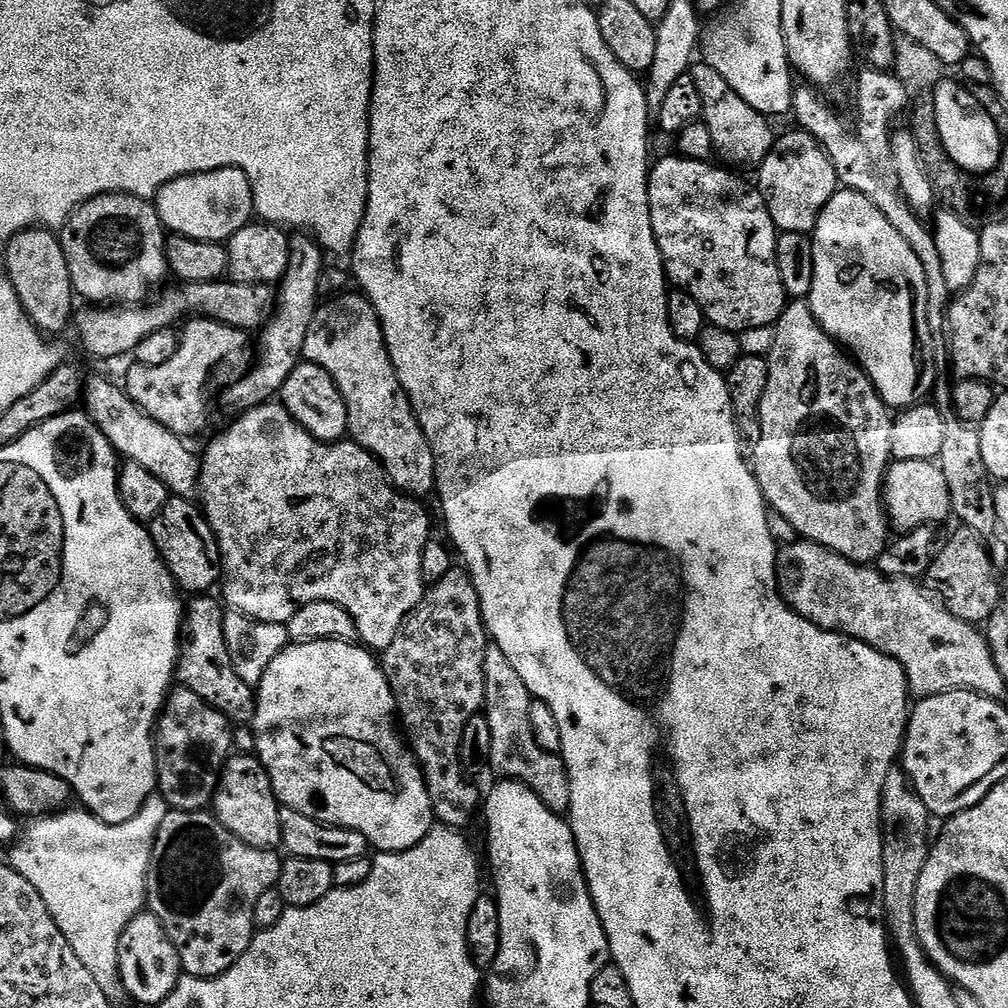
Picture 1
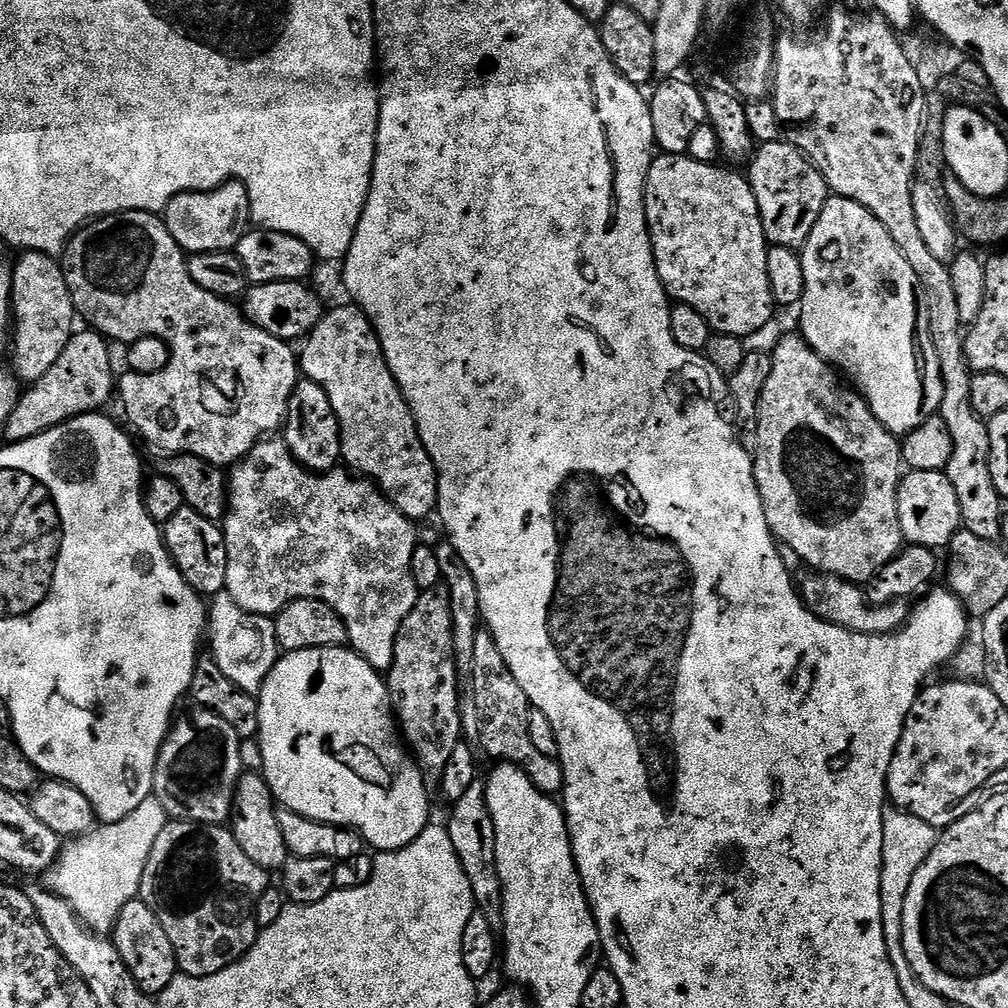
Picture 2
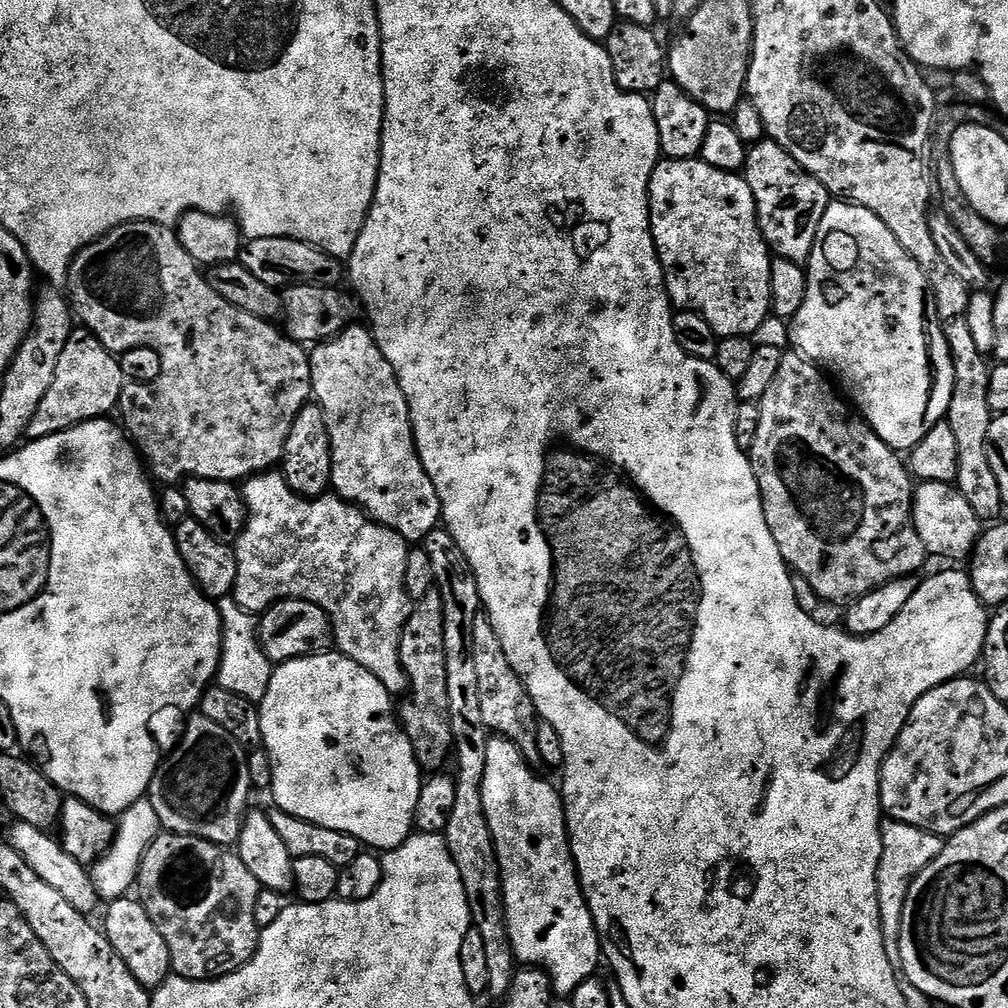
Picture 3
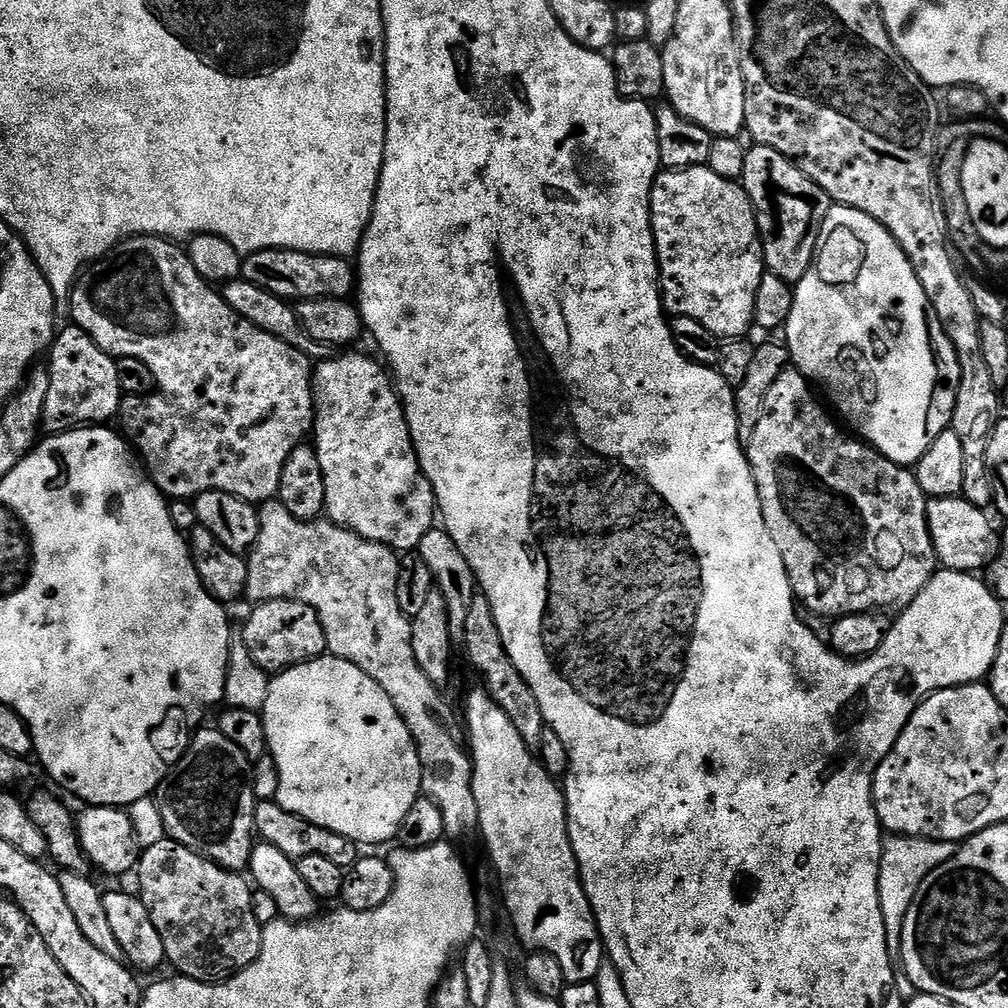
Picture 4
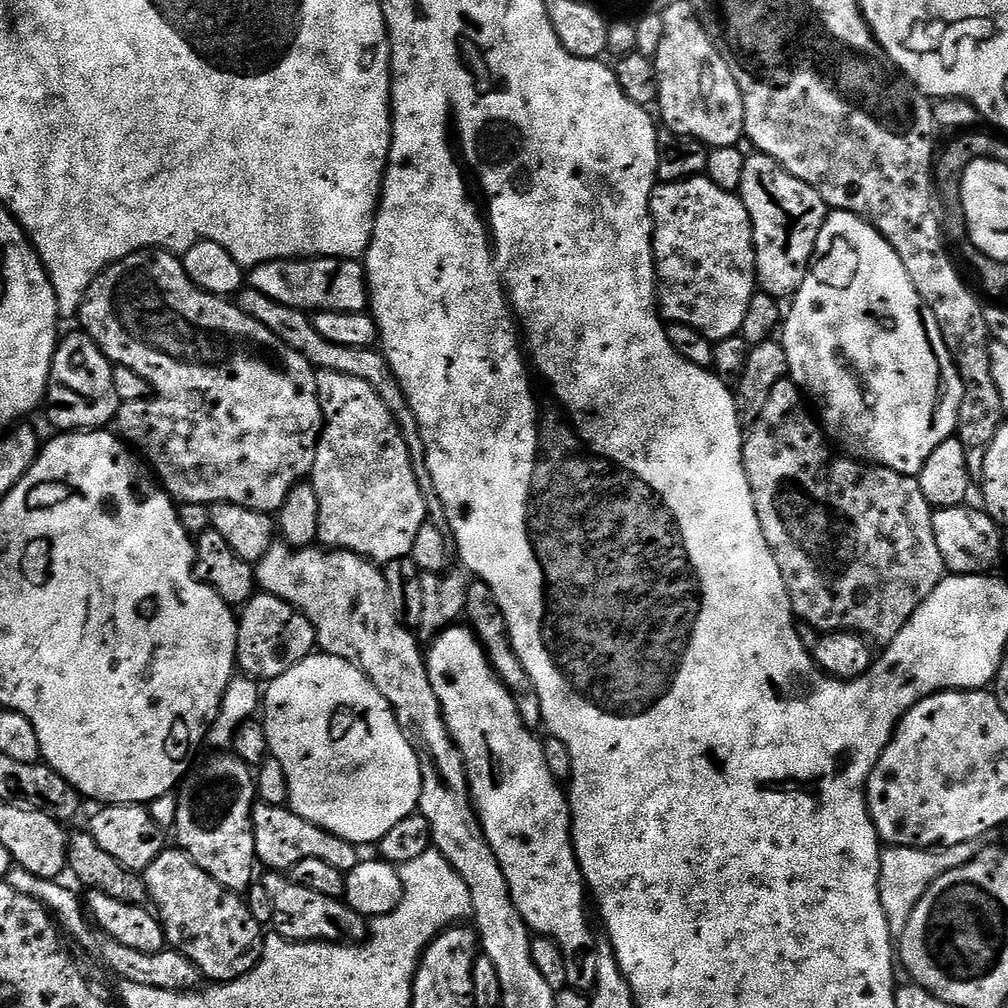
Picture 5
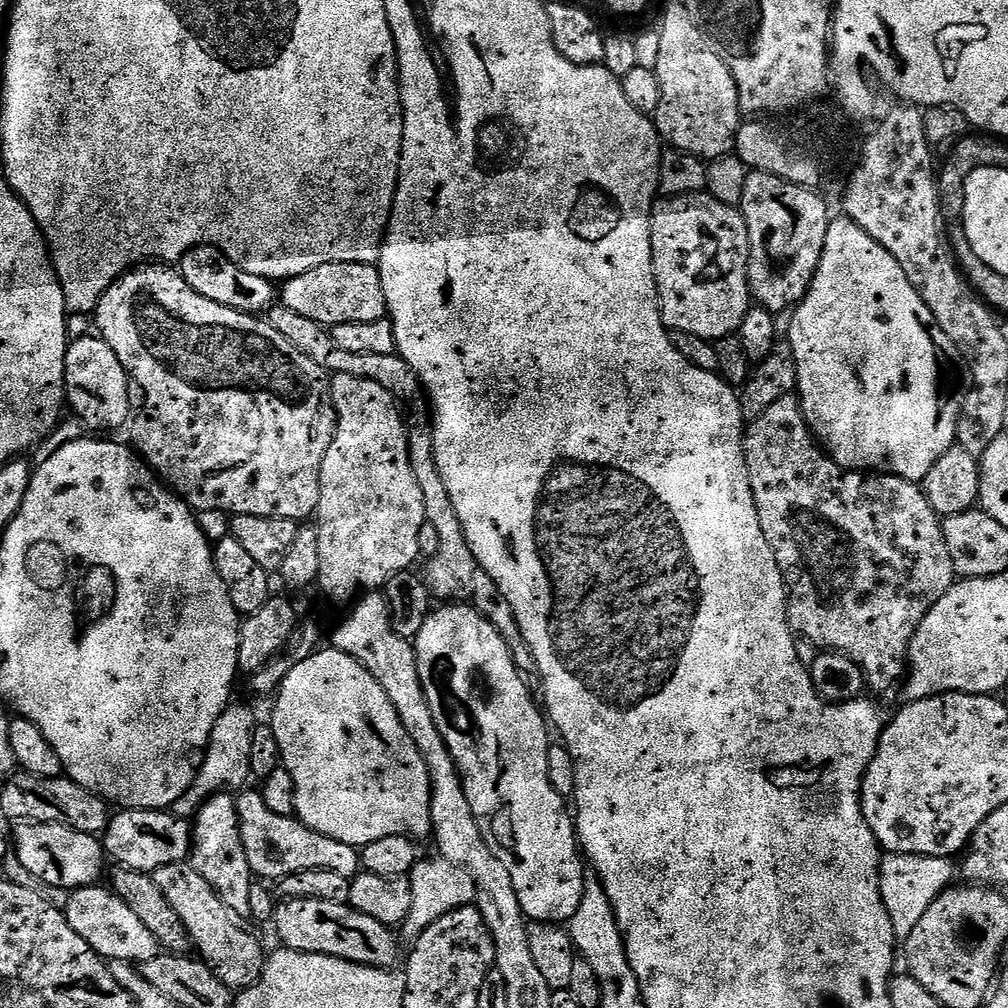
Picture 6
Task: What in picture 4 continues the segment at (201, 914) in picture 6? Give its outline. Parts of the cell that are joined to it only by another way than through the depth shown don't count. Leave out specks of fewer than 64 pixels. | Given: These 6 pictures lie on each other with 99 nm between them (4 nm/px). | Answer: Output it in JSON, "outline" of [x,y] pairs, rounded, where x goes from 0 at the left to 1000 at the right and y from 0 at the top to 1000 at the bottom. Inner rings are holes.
{"outline":[[[170,831],[158,833],[142,842],[137,854],[138,865],[139,894],[149,907],[149,915],[153,915],[157,927],[161,927],[164,953],[168,957],[172,956],[182,971],[217,976],[239,964],[252,954],[252,950],[256,950],[260,942],[262,923],[256,911],[252,911],[251,878],[239,866],[216,859],[211,853],[205,853],[199,845],[181,839]]]}

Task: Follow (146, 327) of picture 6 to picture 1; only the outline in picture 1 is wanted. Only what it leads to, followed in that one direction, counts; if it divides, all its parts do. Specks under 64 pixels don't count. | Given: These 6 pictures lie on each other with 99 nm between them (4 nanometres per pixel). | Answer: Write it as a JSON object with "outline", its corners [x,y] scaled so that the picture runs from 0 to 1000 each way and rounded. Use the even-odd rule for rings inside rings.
{"outline":[[[110,190],[107,194],[95,194],[85,198],[71,209],[71,214],[59,227],[60,243],[65,252],[65,264],[69,264],[69,276],[76,295],[91,304],[139,304],[148,297],[147,289],[168,273],[163,251],[165,227],[157,216],[157,208],[151,198],[142,198],[124,190]],[[190,315],[177,333],[173,355],[161,364],[148,366],[144,379],[124,380],[132,399],[175,433],[189,435],[204,421],[205,385],[217,386],[243,372],[252,357],[252,345],[246,342],[247,330],[224,323],[215,317]]]}

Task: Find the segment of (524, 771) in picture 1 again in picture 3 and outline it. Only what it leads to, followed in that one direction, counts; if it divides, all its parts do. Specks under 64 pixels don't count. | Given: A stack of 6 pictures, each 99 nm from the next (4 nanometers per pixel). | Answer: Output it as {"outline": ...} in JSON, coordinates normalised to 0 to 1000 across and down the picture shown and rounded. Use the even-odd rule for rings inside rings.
{"outline":[[[477,609],[471,614],[469,637],[474,689],[478,700],[478,714],[482,722],[493,731],[508,734],[525,758],[535,759],[532,701],[518,673],[514,673],[510,661],[506,661],[506,653],[502,653],[502,645],[498,645],[498,637],[483,610]]]}

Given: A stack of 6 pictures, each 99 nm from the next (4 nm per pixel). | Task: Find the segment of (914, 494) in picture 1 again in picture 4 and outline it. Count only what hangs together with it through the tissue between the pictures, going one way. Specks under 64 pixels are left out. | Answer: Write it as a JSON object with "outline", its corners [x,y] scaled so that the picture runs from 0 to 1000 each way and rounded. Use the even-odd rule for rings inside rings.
{"outline":[[[952,492],[922,495],[923,534],[929,547],[930,557],[939,566],[968,569],[981,559],[986,548],[986,532],[984,536],[984,520],[980,517],[980,511],[981,509],[977,505],[966,502]]]}

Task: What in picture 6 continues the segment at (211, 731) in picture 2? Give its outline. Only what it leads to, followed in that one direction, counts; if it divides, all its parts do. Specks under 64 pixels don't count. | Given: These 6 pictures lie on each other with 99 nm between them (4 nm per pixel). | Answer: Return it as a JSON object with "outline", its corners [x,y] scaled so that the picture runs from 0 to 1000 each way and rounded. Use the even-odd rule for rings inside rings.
{"outline":[[[217,785],[210,789],[196,802],[188,817],[190,823],[190,843],[188,856],[190,861],[224,895],[224,899],[233,909],[248,910],[248,883],[252,870],[248,863],[248,855],[244,855],[244,843],[238,830],[238,816],[234,808],[234,790],[225,785]]]}

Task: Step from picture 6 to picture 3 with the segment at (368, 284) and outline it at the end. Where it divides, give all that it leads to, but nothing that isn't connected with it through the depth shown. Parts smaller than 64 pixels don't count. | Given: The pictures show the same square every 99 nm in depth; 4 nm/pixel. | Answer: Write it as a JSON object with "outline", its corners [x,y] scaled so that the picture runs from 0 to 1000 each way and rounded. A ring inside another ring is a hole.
{"outline":[[[256,236],[246,238],[238,247],[236,259],[256,280],[264,280],[264,284],[281,288],[289,282],[315,282],[318,284],[336,283],[342,273],[343,266],[334,255],[323,252],[304,240],[296,240],[292,236]]]}

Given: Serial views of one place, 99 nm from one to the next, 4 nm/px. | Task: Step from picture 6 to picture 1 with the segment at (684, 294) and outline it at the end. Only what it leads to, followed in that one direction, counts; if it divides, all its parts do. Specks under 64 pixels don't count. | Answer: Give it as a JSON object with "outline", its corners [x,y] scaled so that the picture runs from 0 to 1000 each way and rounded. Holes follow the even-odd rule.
{"outline":[[[674,153],[646,164],[643,173],[645,220],[659,257],[659,269],[674,289],[685,292],[685,296],[696,304],[702,321],[731,331],[746,325],[766,325],[784,298],[776,284],[776,272],[772,272],[772,228],[764,216],[764,208],[760,208],[753,186],[749,182],[741,183],[734,176],[737,174],[721,166],[709,167],[708,164],[701,159],[682,159]]]}

